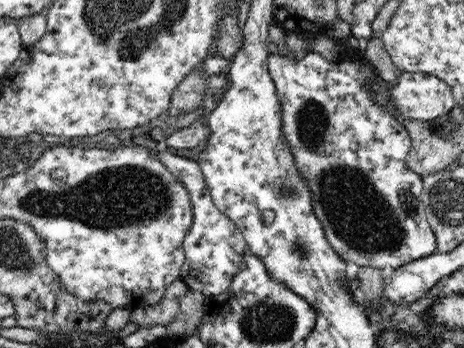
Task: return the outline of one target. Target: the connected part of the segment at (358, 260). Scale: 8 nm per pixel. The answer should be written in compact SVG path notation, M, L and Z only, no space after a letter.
M269 53L267 56L267 66L269 75L273 79L276 86L276 93L281 105L282 116L282 133L285 135L286 141L291 149L291 155L295 159L295 165L301 173L301 177L305 179L307 187L311 189L310 196L312 197L313 209L315 215L325 231L325 236L329 244L334 248L334 251L347 263L355 263L359 266L371 266L373 268L383 269L385 266L392 266L396 269L398 266L410 263L411 261L419 260L431 256L437 250L437 239L433 233L432 227L429 225L426 206L423 204L423 177L417 175L412 170L409 170L406 164L407 156L412 146L410 134L408 130L395 119L391 113L384 108L381 108L374 101L374 92L370 90L374 87L374 82L377 78L377 73L373 71L373 67L369 63L363 62L332 62L321 57L319 53L307 53L305 56L295 60L286 56Z

